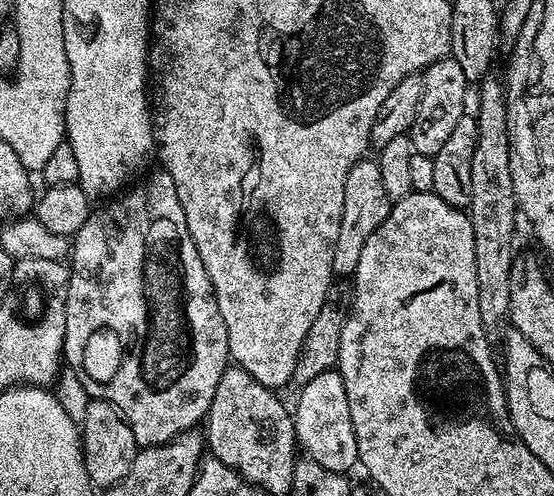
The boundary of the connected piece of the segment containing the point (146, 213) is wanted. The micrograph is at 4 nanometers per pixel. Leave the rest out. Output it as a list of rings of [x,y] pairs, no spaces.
[[[161,168],[155,170],[155,174],[148,175],[139,186],[131,185],[121,196],[99,205],[102,206],[99,210],[98,207],[91,209],[88,220],[84,220],[84,228],[80,228],[80,232],[72,238],[68,285],[65,287],[66,294],[64,293],[66,327],[62,353],[65,365],[72,372],[76,372],[76,376],[80,376],[80,384],[84,384],[91,399],[110,402],[119,411],[125,422],[131,426],[132,433],[142,448],[159,446],[170,442],[177,434],[195,429],[210,410],[212,396],[216,396],[216,384],[220,384],[220,376],[224,376],[231,361],[228,328],[224,328],[224,316],[220,316],[212,280],[208,280],[208,272],[204,272],[204,260],[200,260],[200,252],[196,252],[196,244],[188,232],[188,224],[184,220],[184,208],[176,196],[176,184],[172,184],[172,176],[168,171]]]

